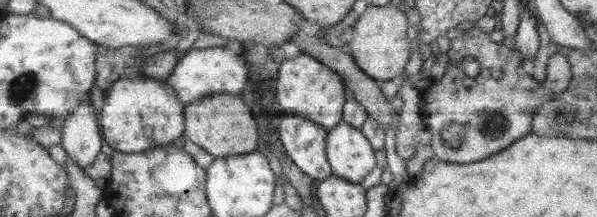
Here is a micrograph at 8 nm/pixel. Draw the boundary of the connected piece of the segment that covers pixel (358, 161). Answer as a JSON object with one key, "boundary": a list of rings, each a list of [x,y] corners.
{"boundary":[[[345,119],[329,130],[329,159],[334,174],[361,184],[378,165],[374,144],[364,129]]]}

